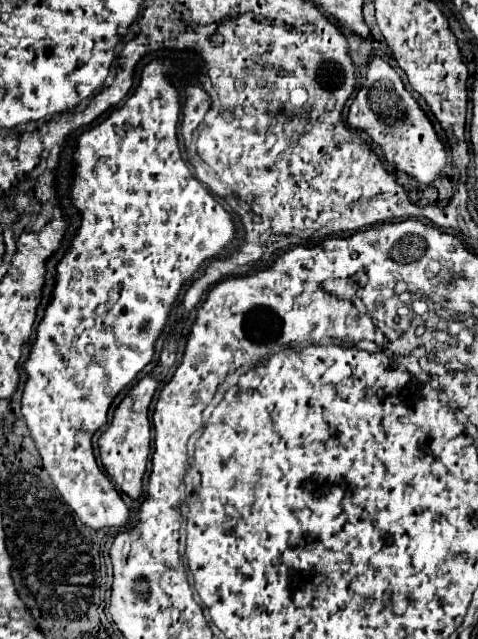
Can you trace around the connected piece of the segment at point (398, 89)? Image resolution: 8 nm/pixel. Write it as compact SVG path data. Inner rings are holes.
M379 54L369 58L367 74L349 108L347 122L351 128L365 132L395 170L405 172L419 184L433 184L433 180L443 176L447 164L443 140L437 136L431 120L421 110L417 100L403 86L401 76Z

